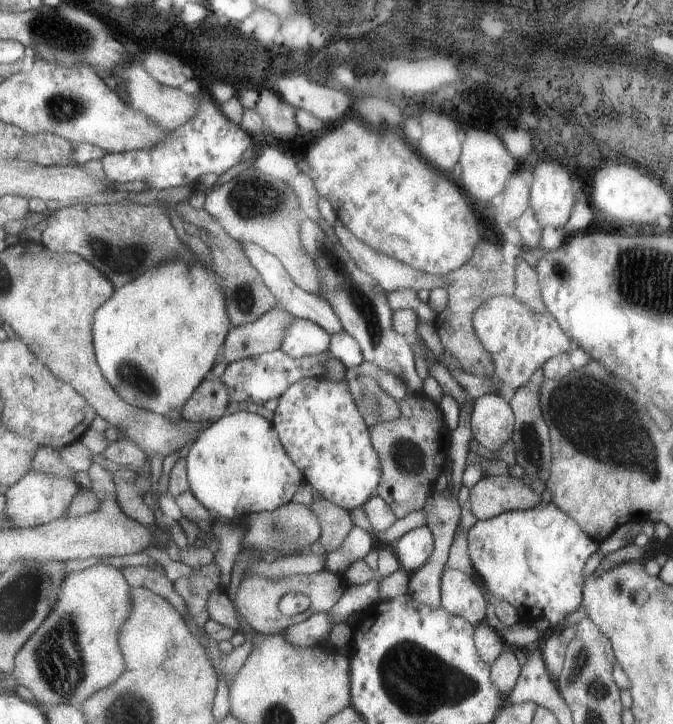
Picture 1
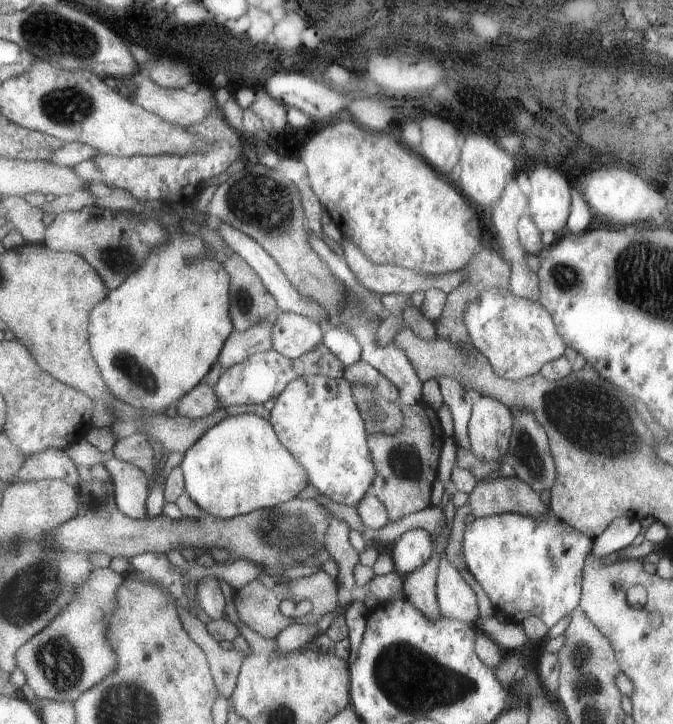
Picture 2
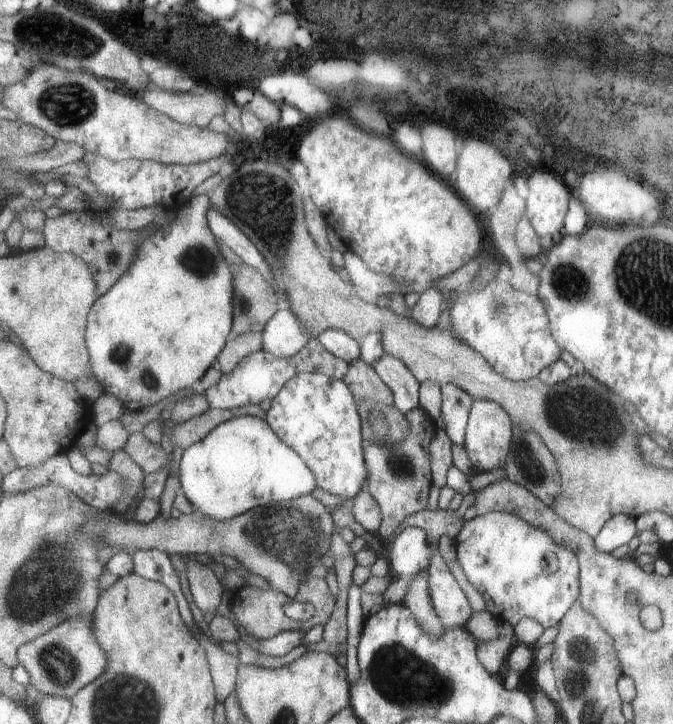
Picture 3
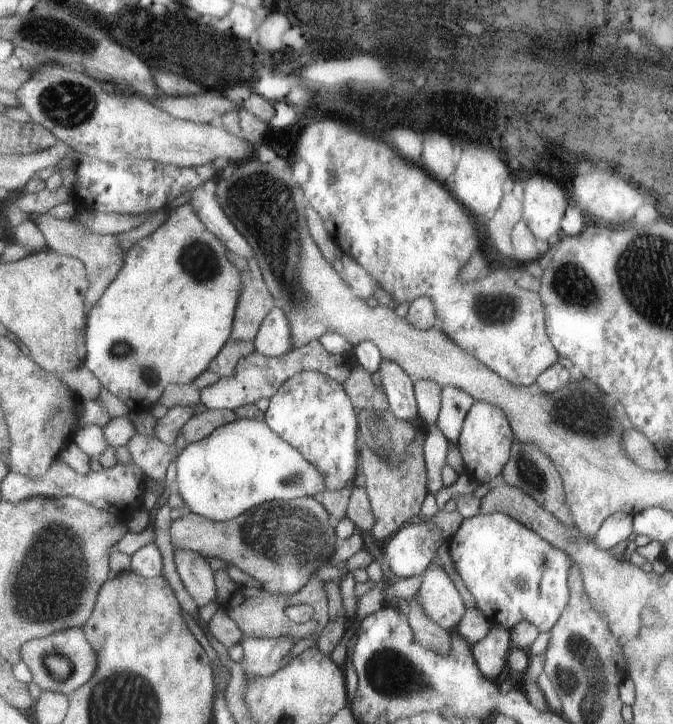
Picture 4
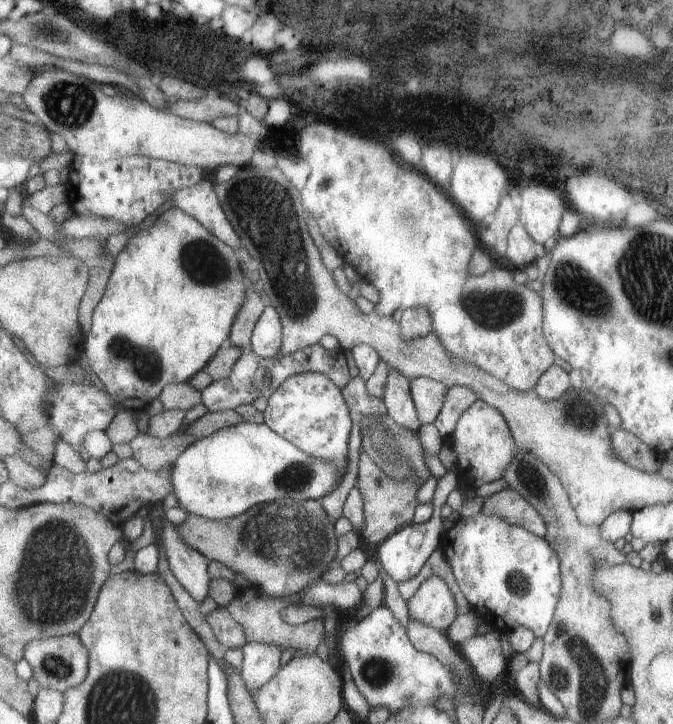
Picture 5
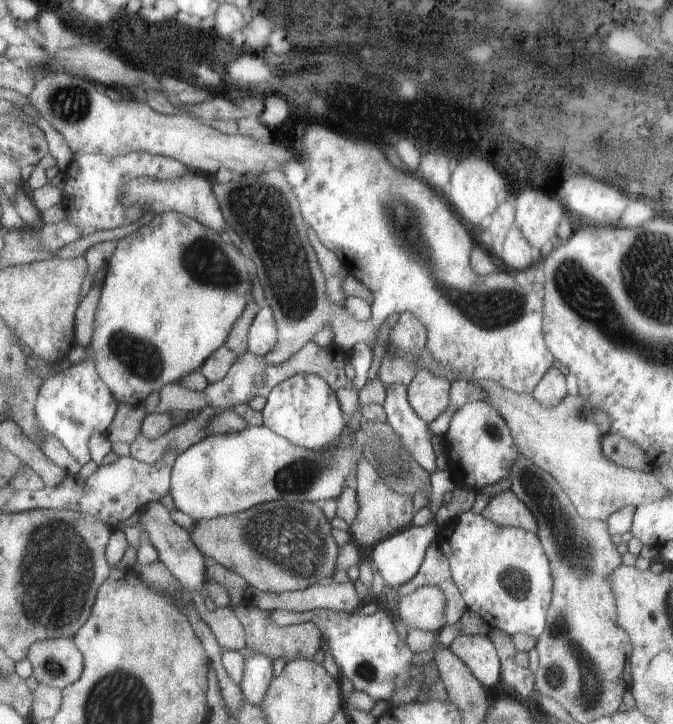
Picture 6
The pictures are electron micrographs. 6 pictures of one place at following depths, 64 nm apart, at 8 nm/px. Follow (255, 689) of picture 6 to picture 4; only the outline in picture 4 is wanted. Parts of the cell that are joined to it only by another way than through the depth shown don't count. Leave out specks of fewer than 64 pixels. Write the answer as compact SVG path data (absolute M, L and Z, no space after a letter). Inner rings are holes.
M245 638L241 644L245 648L245 674L249 680L271 678L279 670L283 670L283 658L289 654L291 646L297 640L293 638L279 638L279 640L259 640L259 638Z

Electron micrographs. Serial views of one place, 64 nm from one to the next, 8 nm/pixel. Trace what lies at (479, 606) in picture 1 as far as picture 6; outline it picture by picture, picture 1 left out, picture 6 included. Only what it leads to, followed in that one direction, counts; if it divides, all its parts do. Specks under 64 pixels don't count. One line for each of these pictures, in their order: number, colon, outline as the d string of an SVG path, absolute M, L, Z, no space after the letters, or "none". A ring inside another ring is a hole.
2: M439 552L439 576L437 576L437 596L441 604L443 618L467 622L469 626L479 620L479 604L473 588L463 582L459 570L447 560L445 552Z
3: M435 548L435 558L431 562L429 574L429 594L437 616L449 630L457 626L463 628L475 612L457 578L451 574L447 562L439 554L439 548Z
4: M435 558L425 574L425 582L419 588L419 600L425 614L429 614L433 622L449 632L463 622L463 616L469 610L449 574L439 566L439 558Z
5: M429 578L419 592L407 602L409 620L423 622L441 632L447 632L451 624L459 618L459 604L451 586L445 578Z
6: M425 586L417 592L399 598L397 616L411 630L441 632L447 626L447 598L439 586Z

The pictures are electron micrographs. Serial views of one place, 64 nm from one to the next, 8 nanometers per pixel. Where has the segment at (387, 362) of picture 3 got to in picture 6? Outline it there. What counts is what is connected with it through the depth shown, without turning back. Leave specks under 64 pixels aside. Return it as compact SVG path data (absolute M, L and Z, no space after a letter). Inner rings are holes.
M395 386L387 392L385 398L385 410L389 414L391 426L397 430L399 438L403 440L403 446L417 458L417 462L427 468L431 474L437 472L437 454L433 446L433 432L429 422L425 422L415 406L411 406L409 400L409 388L407 386Z

